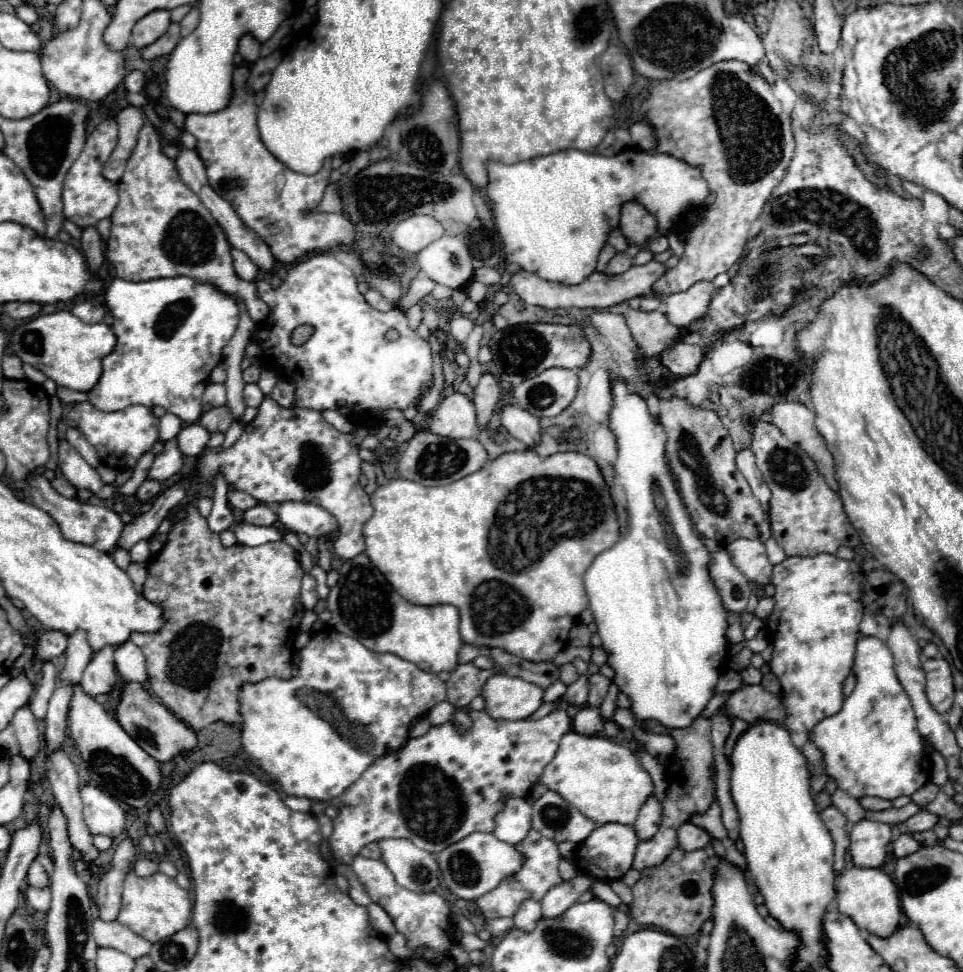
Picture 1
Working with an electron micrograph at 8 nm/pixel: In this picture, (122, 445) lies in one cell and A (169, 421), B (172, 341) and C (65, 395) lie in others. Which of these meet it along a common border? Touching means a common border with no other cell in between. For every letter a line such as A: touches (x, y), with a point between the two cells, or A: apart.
A: touches (157, 429)
B: touches (118, 409)
C: touches (78, 403)

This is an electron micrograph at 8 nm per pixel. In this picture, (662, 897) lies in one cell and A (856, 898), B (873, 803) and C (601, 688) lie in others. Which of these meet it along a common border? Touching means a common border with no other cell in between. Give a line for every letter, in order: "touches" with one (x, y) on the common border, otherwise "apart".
A: apart
B: apart
C: apart

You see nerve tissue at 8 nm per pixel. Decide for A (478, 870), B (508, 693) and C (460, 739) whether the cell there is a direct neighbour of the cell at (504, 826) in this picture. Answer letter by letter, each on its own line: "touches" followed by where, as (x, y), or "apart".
A: touches (503, 841)
B: apart
C: touches (502, 807)

